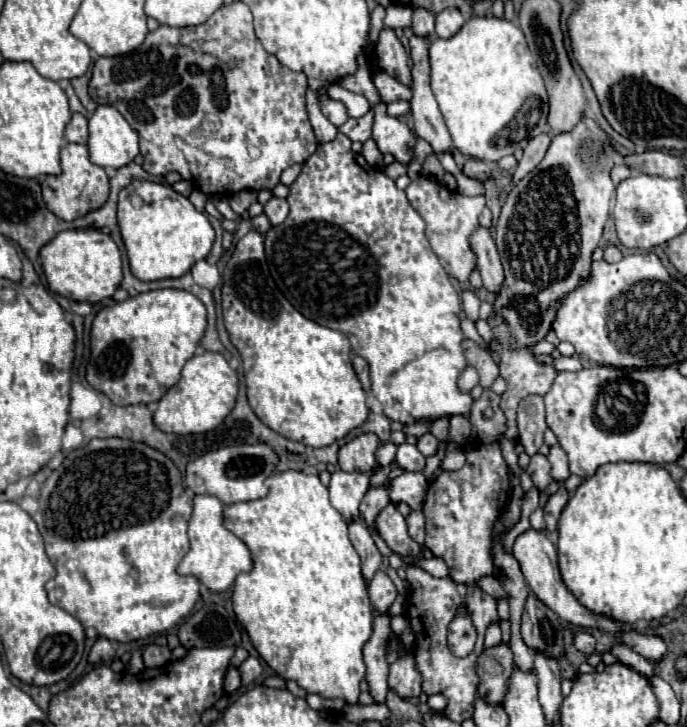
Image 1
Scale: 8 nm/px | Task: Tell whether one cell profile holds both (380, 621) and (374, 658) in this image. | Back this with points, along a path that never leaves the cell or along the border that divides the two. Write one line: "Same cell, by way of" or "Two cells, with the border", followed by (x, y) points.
Same cell, by way of (375, 640)

